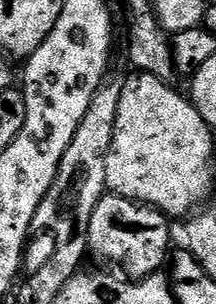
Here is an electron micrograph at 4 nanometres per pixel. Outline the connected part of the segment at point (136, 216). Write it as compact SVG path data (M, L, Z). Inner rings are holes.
M104 194L101 202L97 202L97 210L93 210L93 218L89 221L87 250L103 264L120 264L132 281L143 280L147 276L156 275L162 269L159 267L168 263L169 253L172 251L171 224L172 221L168 217L147 204L138 204L114 194Z

